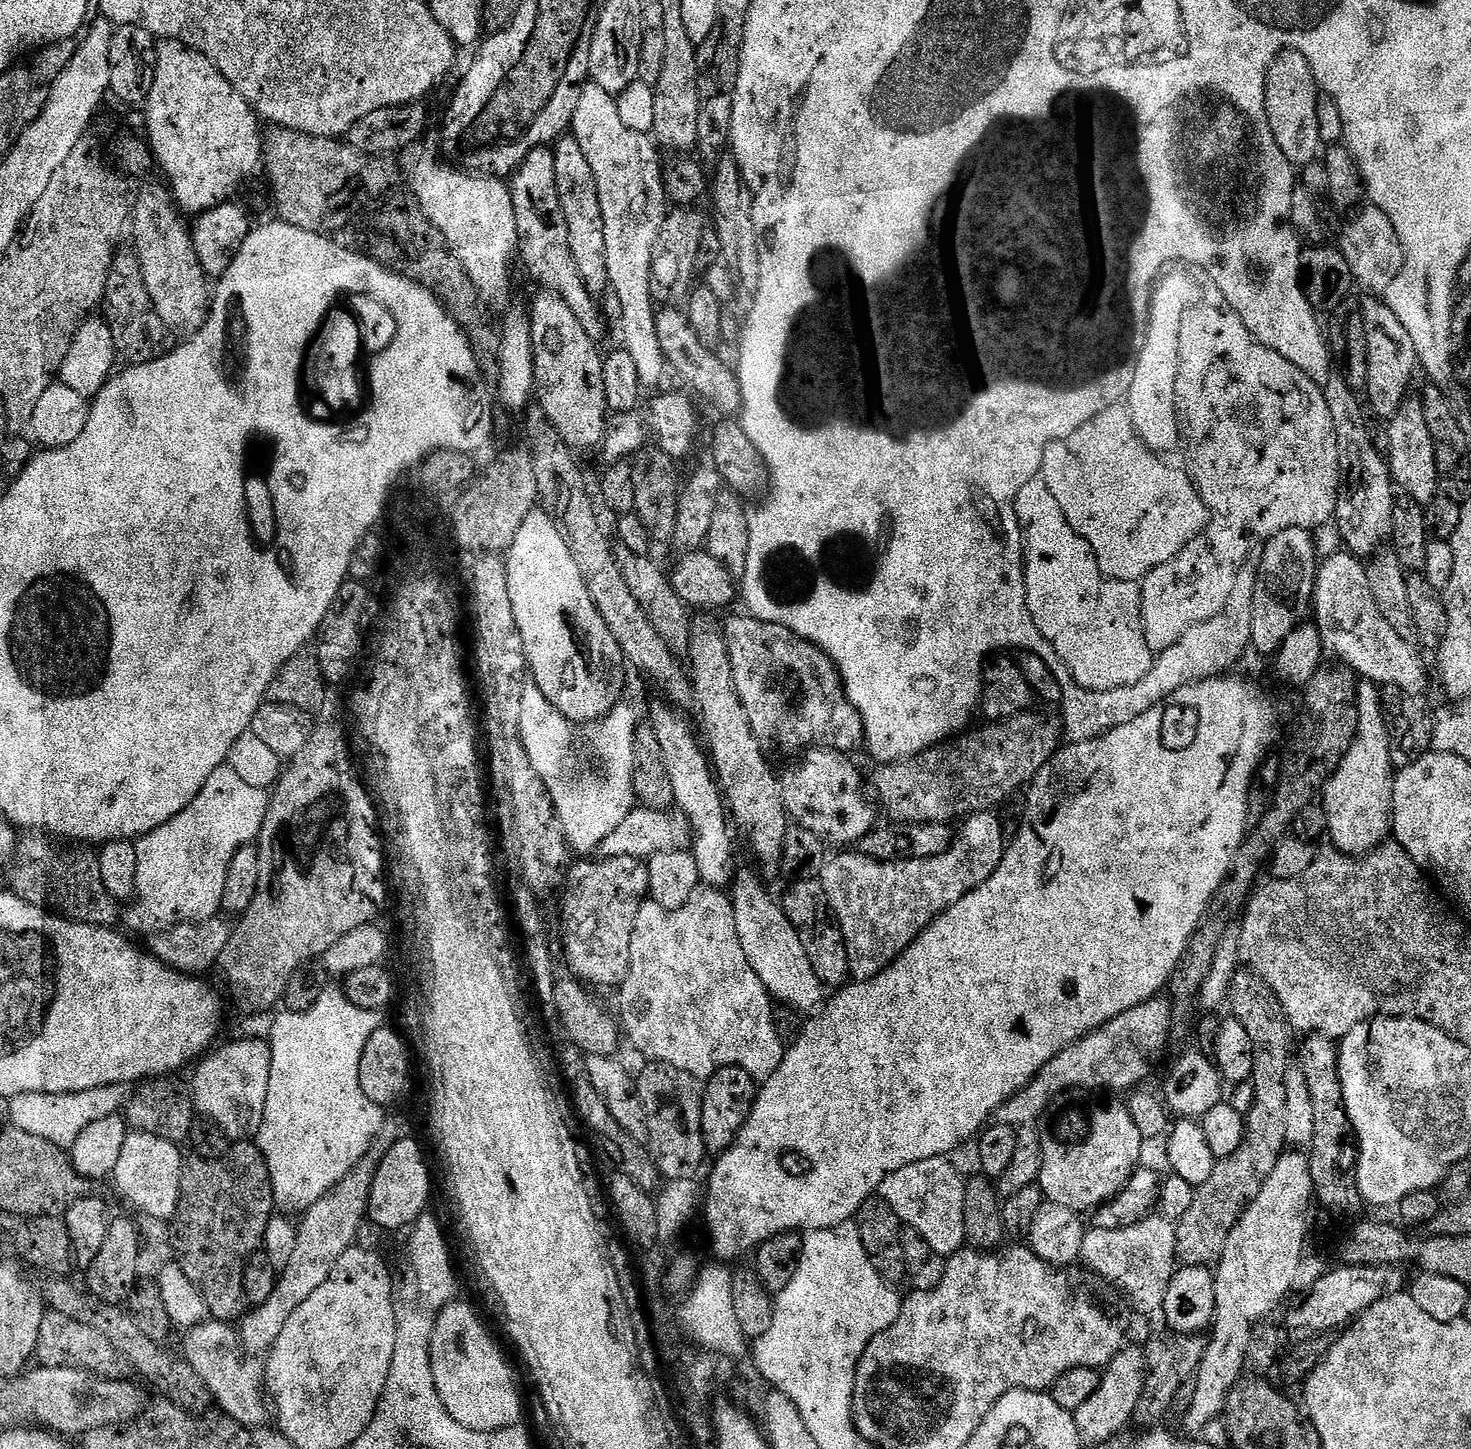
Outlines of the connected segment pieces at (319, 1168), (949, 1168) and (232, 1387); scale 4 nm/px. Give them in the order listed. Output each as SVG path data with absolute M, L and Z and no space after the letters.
M324 992L314 1000L303 1010L281 1011L281 1016L272 1024L270 1086L266 1090L266 1110L258 1133L258 1147L268 1167L276 1204L299 1210L314 1206L314 1202L332 1191L341 1180L351 1176L361 1158L377 1143L386 1120L382 1109L362 1094L358 1082L362 1050L372 1031L381 1027L381 1017L354 1006L354 1002L341 993L339 996L336 992Z
M943 1156L926 1158L910 1166L902 1166L881 1182L878 1196L900 1219L901 1225L915 1230L926 1238L937 1257L947 1258L965 1245L963 1208L965 1179L960 1178L951 1159Z
M208 1318L204 1323L187 1329L185 1336L188 1337L184 1340L182 1356L211 1385L210 1394L217 1399L221 1410L244 1425L245 1429L256 1430L270 1420L270 1400L266 1395L264 1370L259 1363L256 1365L252 1361L255 1359L246 1355L240 1333L232 1327L231 1323Z

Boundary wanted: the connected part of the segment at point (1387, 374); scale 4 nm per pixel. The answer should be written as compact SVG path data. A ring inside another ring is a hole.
M1372 298L1358 309L1358 315L1364 322L1364 341L1368 351L1368 387L1366 395L1372 408L1383 418L1395 416L1402 401L1404 391L1408 388L1408 379L1412 376L1412 367L1417 367L1416 351L1412 348L1410 334L1406 334L1406 326L1398 322L1394 310L1384 303L1383 299ZM1405 348L1405 352L1400 352Z

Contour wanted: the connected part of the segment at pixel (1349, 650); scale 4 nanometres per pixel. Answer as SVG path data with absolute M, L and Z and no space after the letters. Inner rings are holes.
M1341 550L1317 569L1312 593L1314 623L1327 651L1332 651L1376 686L1402 689L1413 698L1424 693L1428 680L1410 642L1383 617L1367 584L1367 569L1354 554Z

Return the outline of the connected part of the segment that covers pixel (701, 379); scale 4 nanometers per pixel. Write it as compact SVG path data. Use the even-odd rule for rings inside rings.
M676 306L661 307L656 314L656 329L667 367L672 367L693 388L691 391L697 397L700 395L706 403L713 404L720 412L739 413L743 409L739 375L733 369L731 372L719 360L719 355L715 351L702 346L698 334L692 327L692 321L683 311L680 313Z

